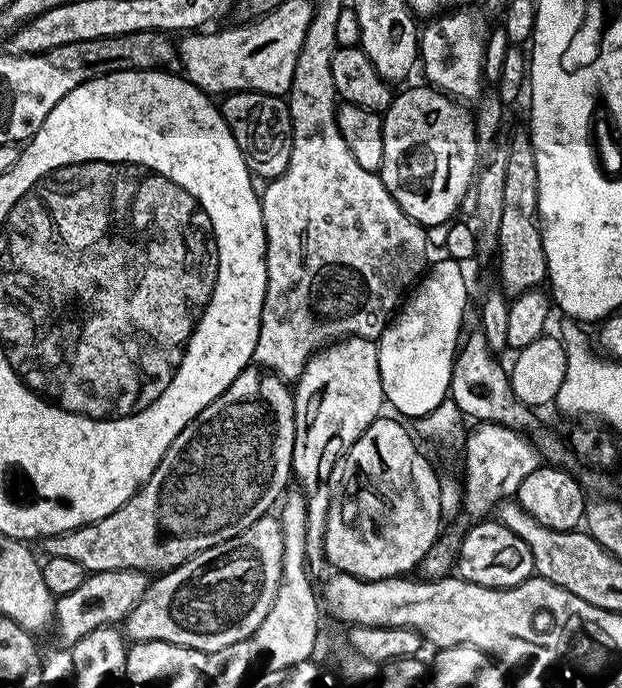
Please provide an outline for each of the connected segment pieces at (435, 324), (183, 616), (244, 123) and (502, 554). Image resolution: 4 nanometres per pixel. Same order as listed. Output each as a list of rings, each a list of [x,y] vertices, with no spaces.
[[[451,258],[443,259],[438,261],[436,265],[433,263],[427,269],[423,279],[411,289],[411,292],[413,291],[412,297],[410,297],[410,292],[378,341],[378,370],[382,378],[384,398],[389,405],[393,404],[401,412],[401,414],[399,413],[401,417],[419,418],[430,414],[450,396],[452,364],[456,361],[458,345],[462,340],[460,327],[464,324],[464,311],[470,307],[467,294],[469,277],[460,269],[463,268],[461,261]]]
[[[272,514],[258,518],[258,522],[254,522],[254,526],[242,534],[218,546],[210,546],[210,550],[194,554],[172,571],[157,575],[144,591],[138,606],[134,606],[128,619],[123,621],[123,635],[132,642],[170,642],[209,654],[226,646],[234,646],[234,642],[252,640],[266,614],[270,613],[278,594],[282,578],[282,554],[283,532],[279,519]]]
[[[229,92],[219,105],[221,116],[242,150],[248,171],[261,176],[265,182],[277,180],[290,164],[292,149],[292,119],[288,101],[283,96],[271,96],[261,92]]]
[[[485,518],[471,527],[461,535],[460,550],[456,554],[454,568],[460,579],[487,588],[513,588],[533,575],[530,546],[526,546],[514,530],[506,530],[495,518]]]

